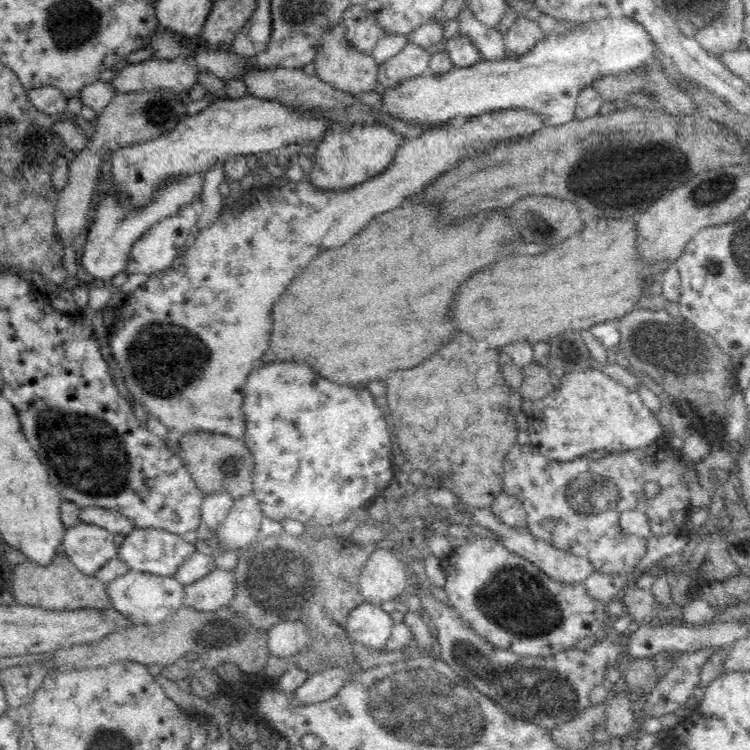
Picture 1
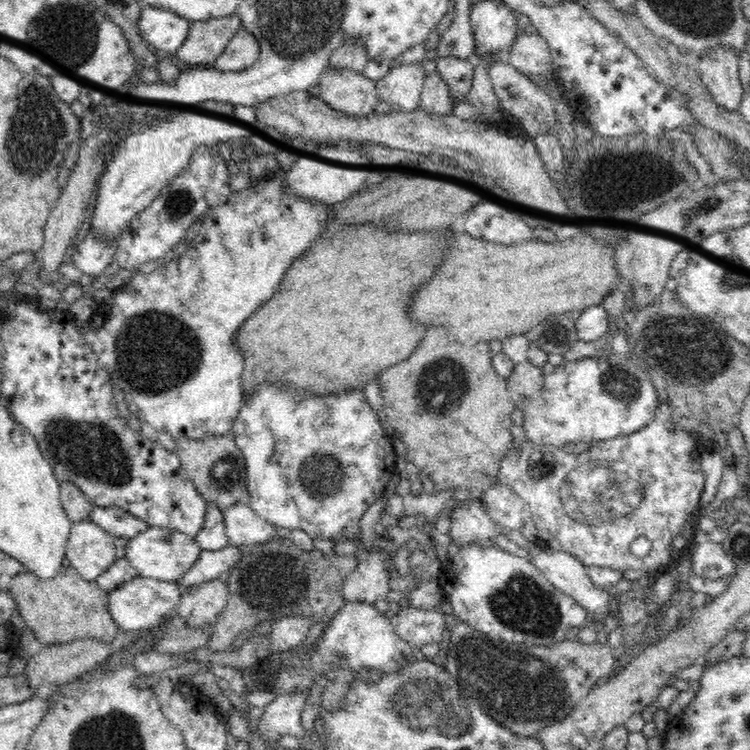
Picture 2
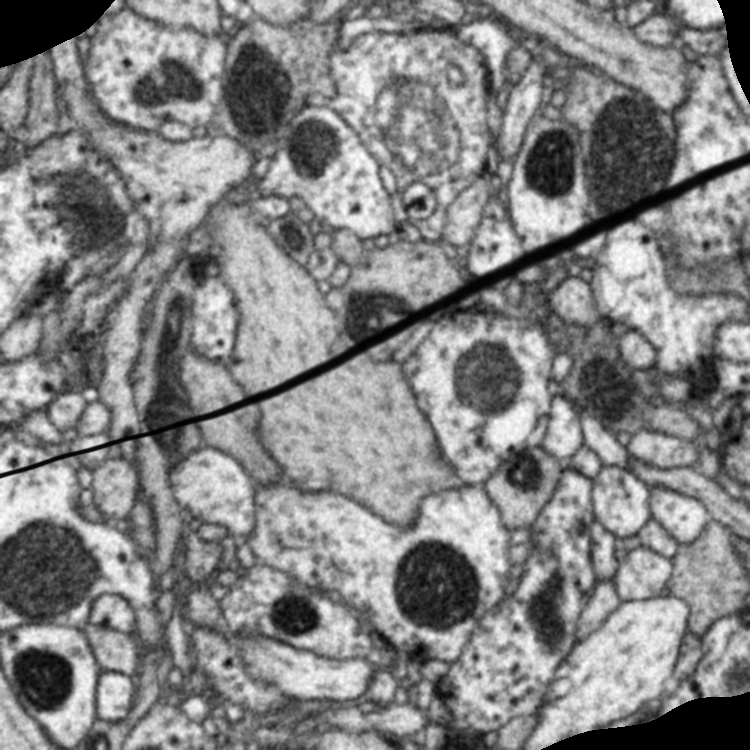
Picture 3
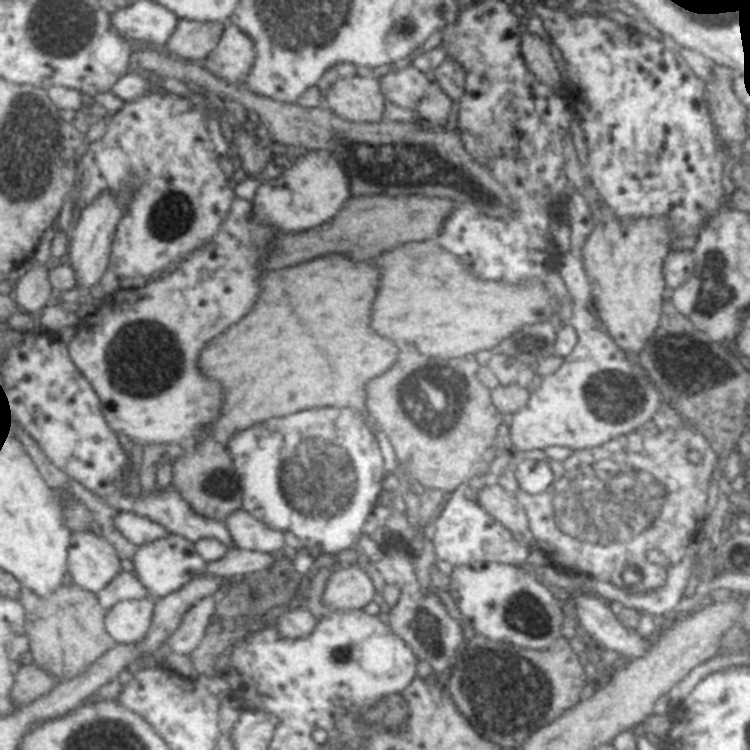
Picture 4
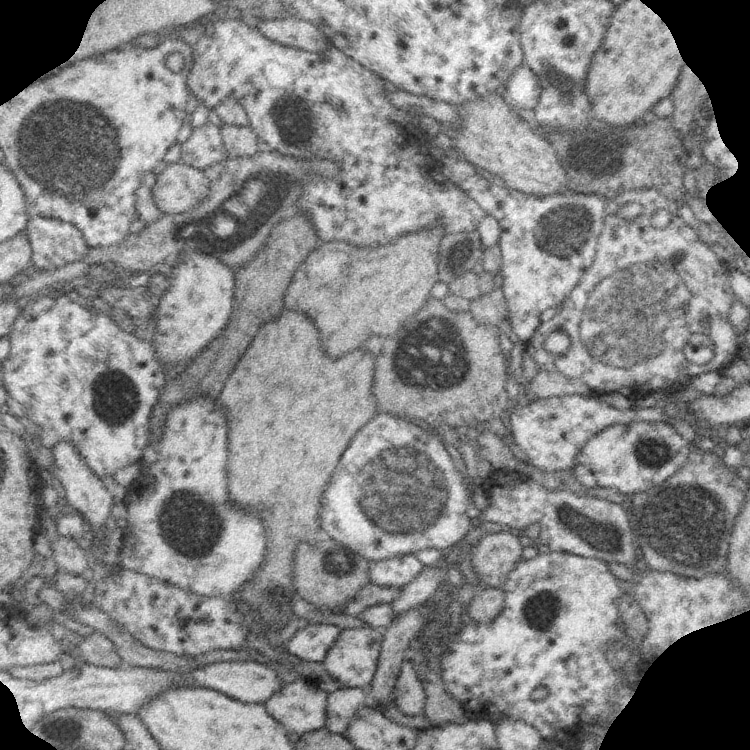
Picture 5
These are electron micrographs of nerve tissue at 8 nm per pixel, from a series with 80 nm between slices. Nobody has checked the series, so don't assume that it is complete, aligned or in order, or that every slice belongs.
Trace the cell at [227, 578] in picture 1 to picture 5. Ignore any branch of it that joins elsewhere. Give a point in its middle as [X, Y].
[410, 698]

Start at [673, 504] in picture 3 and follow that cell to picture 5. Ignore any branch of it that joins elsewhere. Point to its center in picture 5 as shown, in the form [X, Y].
[380, 736]

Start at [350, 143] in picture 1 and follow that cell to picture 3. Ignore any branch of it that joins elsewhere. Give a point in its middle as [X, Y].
[209, 483]

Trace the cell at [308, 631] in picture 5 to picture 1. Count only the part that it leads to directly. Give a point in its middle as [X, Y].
[115, 522]

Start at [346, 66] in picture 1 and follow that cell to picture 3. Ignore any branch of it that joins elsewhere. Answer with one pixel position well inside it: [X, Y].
[115, 485]

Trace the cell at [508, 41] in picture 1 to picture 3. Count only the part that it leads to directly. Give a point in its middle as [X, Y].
[22, 339]

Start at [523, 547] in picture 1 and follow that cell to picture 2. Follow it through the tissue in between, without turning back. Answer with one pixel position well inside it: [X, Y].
[565, 572]

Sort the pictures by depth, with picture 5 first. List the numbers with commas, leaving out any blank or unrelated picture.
5, 4, 3, 2, 1

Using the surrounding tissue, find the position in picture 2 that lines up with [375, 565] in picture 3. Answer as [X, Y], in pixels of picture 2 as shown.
[191, 302]

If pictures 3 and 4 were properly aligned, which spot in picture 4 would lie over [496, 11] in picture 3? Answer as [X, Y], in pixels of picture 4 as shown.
[683, 614]

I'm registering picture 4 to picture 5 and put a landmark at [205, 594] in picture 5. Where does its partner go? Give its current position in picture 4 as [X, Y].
[101, 421]

